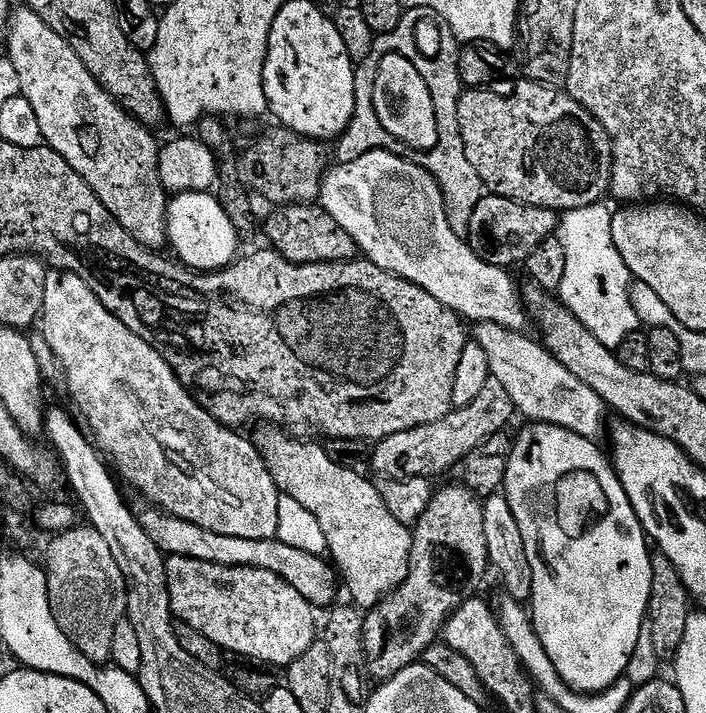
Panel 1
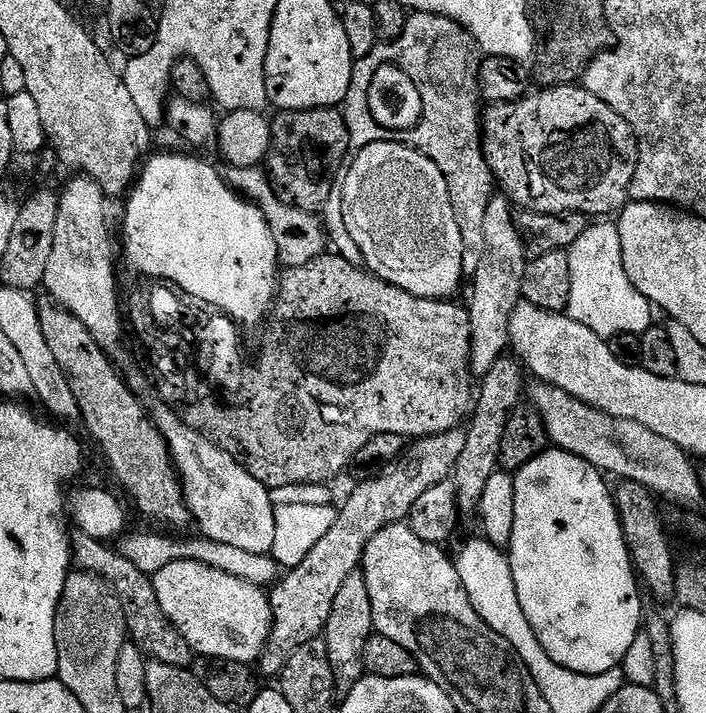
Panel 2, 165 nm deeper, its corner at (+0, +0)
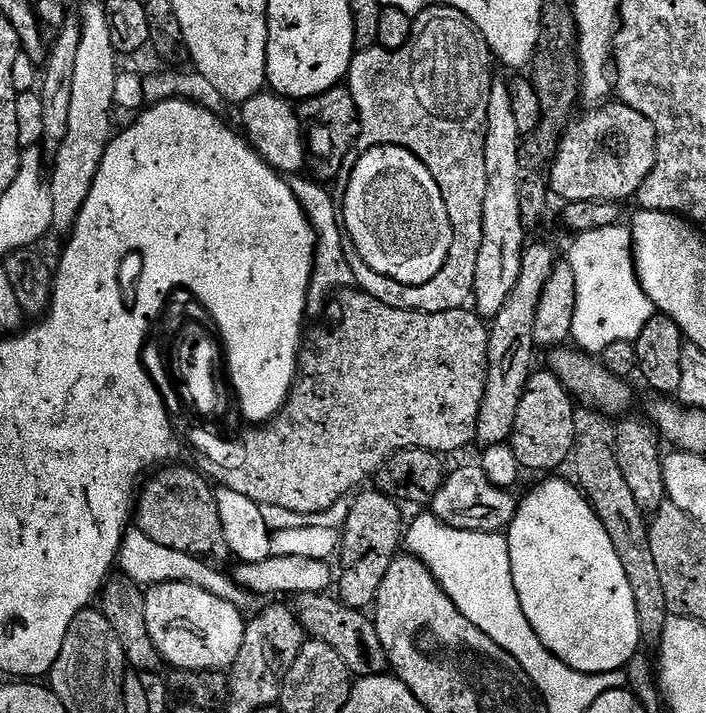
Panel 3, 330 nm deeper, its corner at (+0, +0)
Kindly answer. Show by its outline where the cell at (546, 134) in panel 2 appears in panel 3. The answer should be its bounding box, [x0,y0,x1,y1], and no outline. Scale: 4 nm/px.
[550,102,656,202]

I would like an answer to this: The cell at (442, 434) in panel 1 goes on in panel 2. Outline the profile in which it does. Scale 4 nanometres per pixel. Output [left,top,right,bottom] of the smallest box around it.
[258,428,467,678]

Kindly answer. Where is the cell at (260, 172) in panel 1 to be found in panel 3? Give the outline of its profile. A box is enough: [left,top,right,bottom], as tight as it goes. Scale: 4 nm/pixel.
[298,86,360,182]

